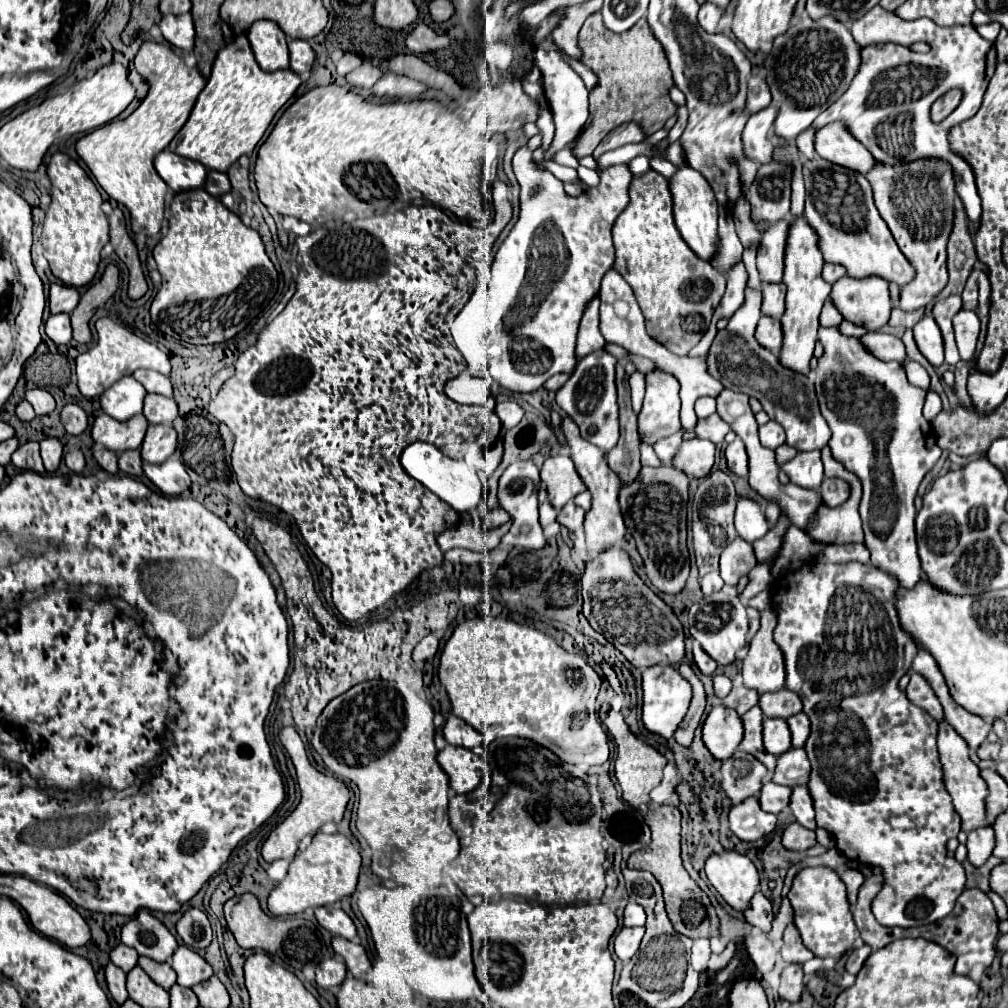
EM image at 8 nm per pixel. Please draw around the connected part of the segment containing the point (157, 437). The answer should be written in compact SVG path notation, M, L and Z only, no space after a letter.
M172 420L172 424L150 424L150 422L148 422L146 438L144 438L144 442L142 442L142 446L140 446L140 452L142 452L142 460L144 460L144 462L152 462L152 464L162 464L162 462L164 462L164 460L166 460L168 456L172 456L172 454L174 454L174 450L176 450L176 446L178 446L178 440L176 440L176 430L174 430L173 428L173 421L174 420Z

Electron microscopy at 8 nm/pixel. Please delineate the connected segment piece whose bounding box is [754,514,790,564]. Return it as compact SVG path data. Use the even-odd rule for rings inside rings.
M782 514L780 522L774 528L770 528L770 532L762 540L754 542L754 552L756 552L758 560L766 560L768 564L774 562L774 558L778 554L778 548L780 548L780 542L782 542L782 534L784 534L788 524L790 524L790 520Z

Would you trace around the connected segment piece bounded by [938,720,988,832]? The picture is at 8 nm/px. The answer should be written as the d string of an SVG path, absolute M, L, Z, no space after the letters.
M942 720L938 722L938 754L940 754L940 764L942 764L942 772L944 772L944 786L948 790L948 794L952 796L954 808L958 810L958 814L962 816L962 830L970 832L972 828L980 828L986 826L986 814L984 814L984 798L986 798L986 782L980 778L980 770L978 766L970 760L970 752L968 752L968 744L962 740L962 736L958 736L958 732L954 732L954 728Z

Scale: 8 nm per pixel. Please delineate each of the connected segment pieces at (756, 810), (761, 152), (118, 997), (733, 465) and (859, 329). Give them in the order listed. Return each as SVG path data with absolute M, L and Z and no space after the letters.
M746 798L744 802L732 806L730 814L730 830L746 842L760 840L776 828L776 816L764 812L756 798Z
M776 106L762 108L760 112L752 114L744 132L742 132L742 142L744 142L744 152L748 158L754 158L758 162L766 162L772 158L774 142L772 142L772 126L778 116Z
M108 964L106 966L106 982L108 982L108 990L112 994L112 998L116 1000L116 1004L124 1004L128 1000L128 992L126 992L126 972L122 972L122 968Z
M738 438L732 444L728 444L728 448L726 448L726 462L728 462L728 468L736 476L746 476L746 472L748 472L748 456L746 456L744 444Z
M842 320L840 330L842 330L842 334L850 334L850 336L858 336L858 338L864 336L864 334L868 334L868 330L864 326L858 326L858 324L848 322L848 320Z

